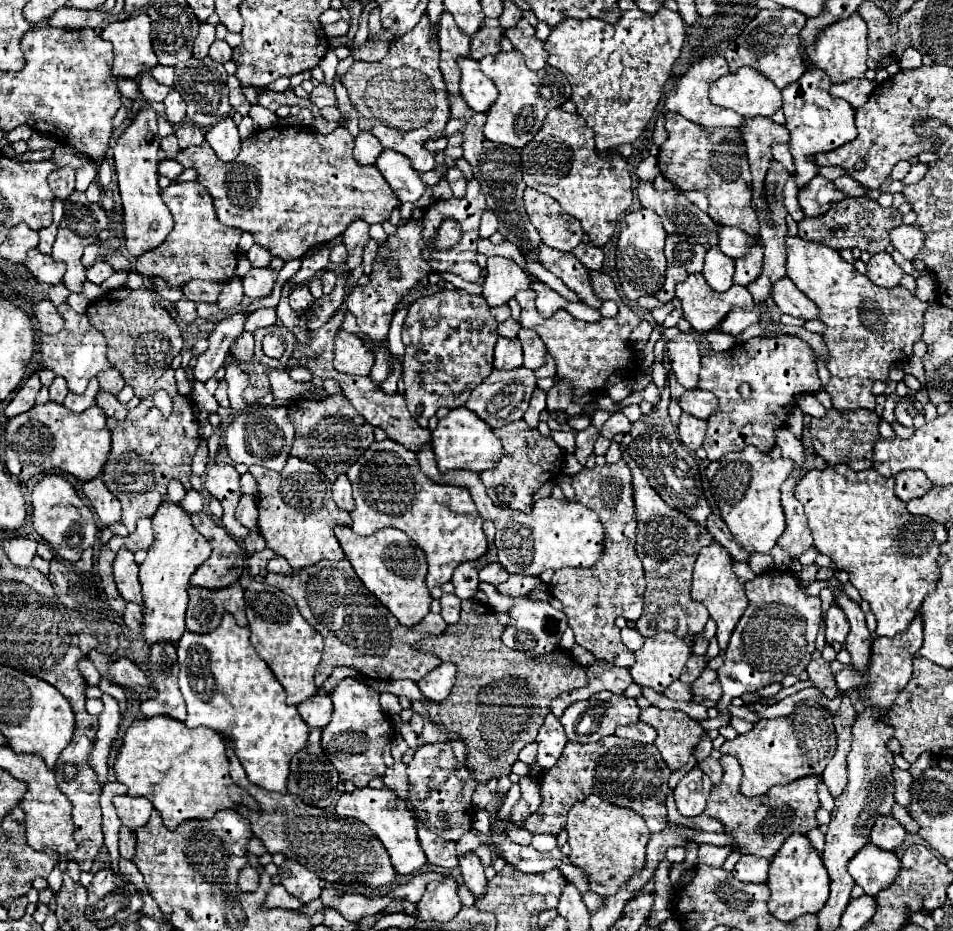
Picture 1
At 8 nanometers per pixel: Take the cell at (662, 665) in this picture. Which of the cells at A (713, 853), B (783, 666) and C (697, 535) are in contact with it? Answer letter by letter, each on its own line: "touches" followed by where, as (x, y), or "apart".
A: apart
B: apart
C: touches (670, 631)

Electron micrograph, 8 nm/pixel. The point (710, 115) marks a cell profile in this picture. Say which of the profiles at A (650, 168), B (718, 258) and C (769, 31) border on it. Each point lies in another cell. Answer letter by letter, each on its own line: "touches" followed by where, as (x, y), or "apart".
A: apart
B: apart
C: touches (727, 62)

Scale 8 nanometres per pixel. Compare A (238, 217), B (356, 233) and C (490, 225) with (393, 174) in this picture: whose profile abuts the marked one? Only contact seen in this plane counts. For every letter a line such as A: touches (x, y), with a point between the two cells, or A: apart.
A: touches (387, 183)
B: apart
C: apart

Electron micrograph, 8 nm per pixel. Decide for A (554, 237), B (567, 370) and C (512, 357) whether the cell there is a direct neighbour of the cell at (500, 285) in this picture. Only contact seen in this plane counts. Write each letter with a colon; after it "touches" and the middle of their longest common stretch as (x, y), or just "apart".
A: apart
B: touches (521, 290)
C: apart

